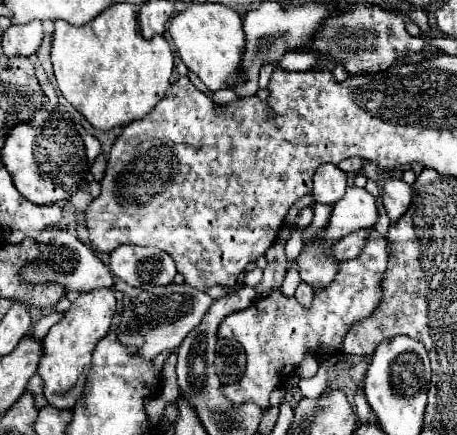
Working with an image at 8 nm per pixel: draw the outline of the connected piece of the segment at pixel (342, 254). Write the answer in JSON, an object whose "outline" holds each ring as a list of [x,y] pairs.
{"outline":[[[355,231],[355,233],[349,233],[345,239],[341,239],[341,241],[337,241],[337,243],[333,245],[335,259],[337,259],[337,261],[355,259],[355,257],[363,251],[367,239],[369,239],[369,231]]]}

